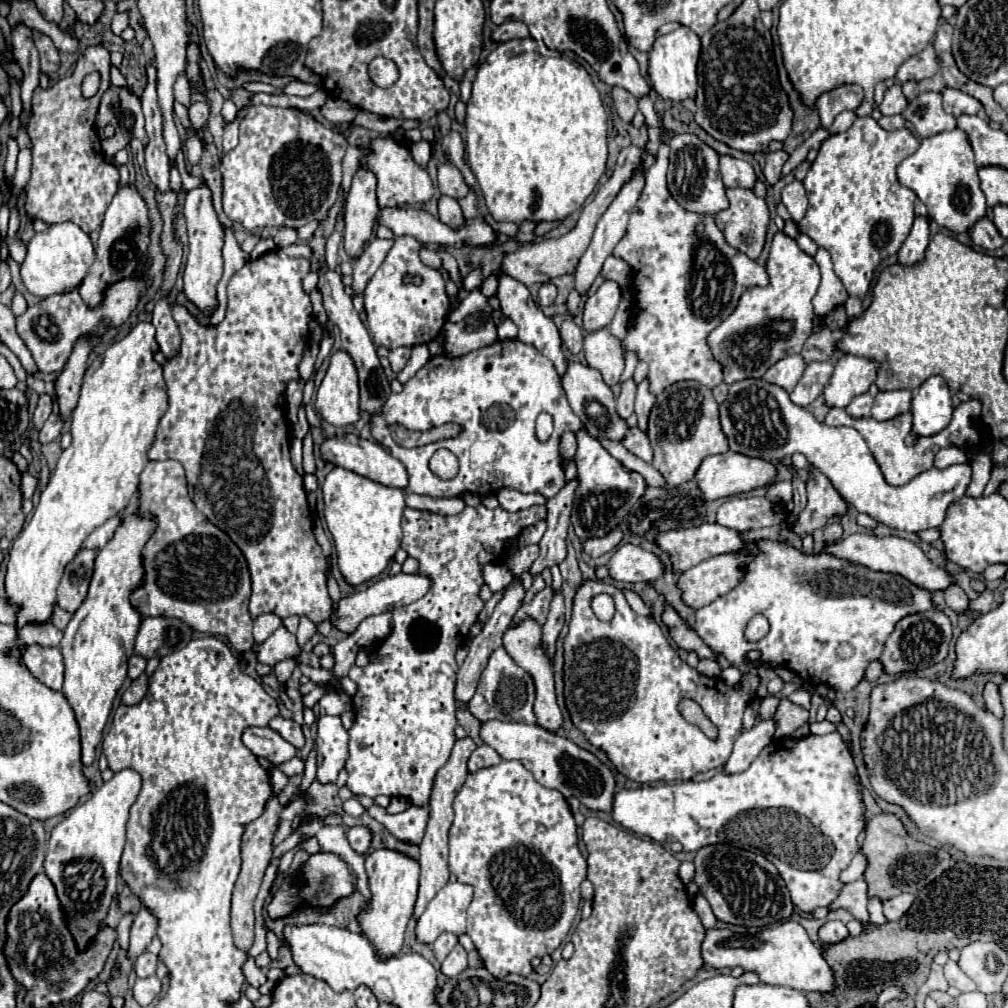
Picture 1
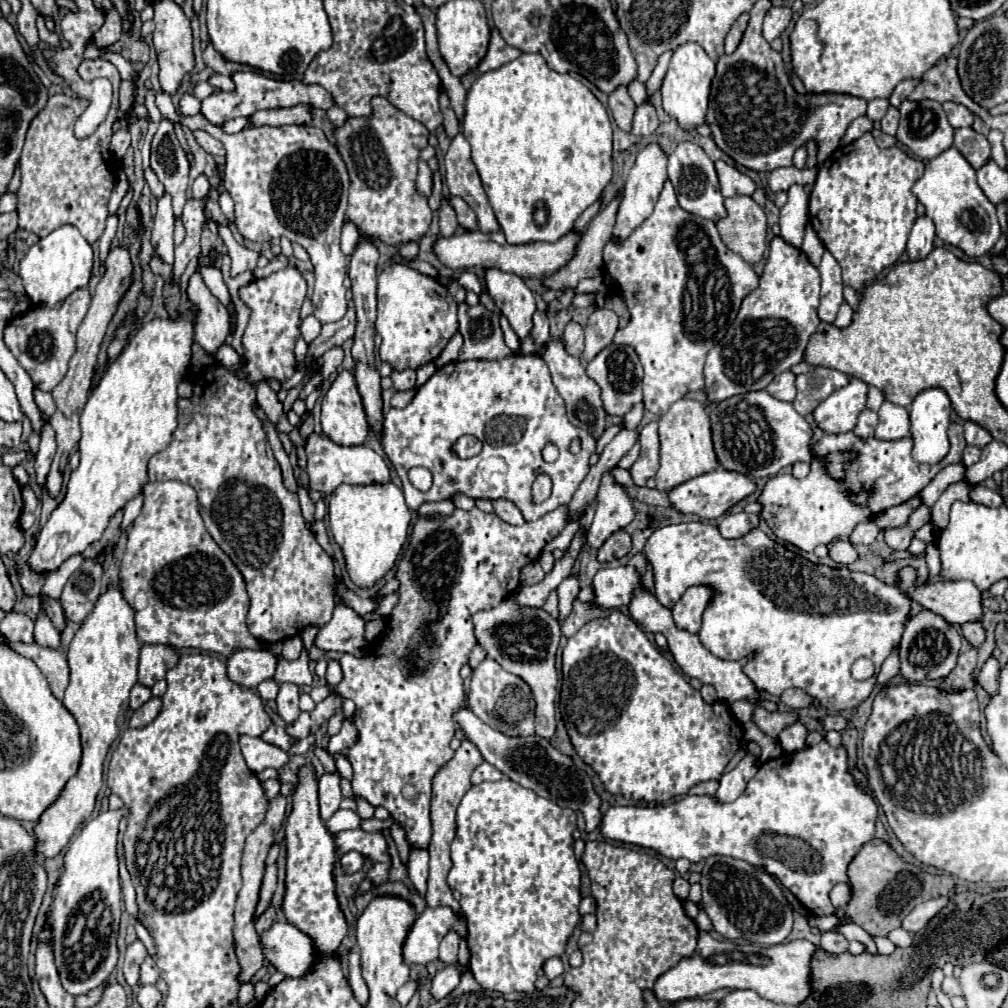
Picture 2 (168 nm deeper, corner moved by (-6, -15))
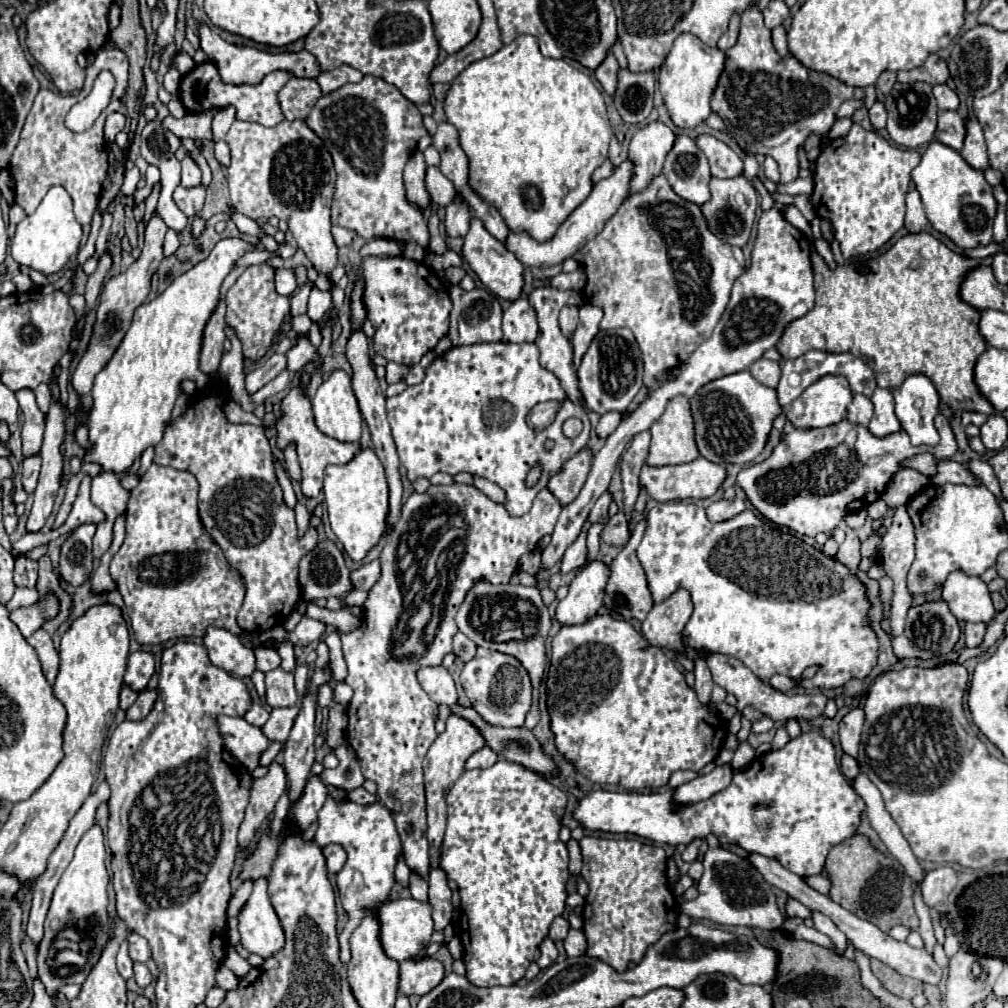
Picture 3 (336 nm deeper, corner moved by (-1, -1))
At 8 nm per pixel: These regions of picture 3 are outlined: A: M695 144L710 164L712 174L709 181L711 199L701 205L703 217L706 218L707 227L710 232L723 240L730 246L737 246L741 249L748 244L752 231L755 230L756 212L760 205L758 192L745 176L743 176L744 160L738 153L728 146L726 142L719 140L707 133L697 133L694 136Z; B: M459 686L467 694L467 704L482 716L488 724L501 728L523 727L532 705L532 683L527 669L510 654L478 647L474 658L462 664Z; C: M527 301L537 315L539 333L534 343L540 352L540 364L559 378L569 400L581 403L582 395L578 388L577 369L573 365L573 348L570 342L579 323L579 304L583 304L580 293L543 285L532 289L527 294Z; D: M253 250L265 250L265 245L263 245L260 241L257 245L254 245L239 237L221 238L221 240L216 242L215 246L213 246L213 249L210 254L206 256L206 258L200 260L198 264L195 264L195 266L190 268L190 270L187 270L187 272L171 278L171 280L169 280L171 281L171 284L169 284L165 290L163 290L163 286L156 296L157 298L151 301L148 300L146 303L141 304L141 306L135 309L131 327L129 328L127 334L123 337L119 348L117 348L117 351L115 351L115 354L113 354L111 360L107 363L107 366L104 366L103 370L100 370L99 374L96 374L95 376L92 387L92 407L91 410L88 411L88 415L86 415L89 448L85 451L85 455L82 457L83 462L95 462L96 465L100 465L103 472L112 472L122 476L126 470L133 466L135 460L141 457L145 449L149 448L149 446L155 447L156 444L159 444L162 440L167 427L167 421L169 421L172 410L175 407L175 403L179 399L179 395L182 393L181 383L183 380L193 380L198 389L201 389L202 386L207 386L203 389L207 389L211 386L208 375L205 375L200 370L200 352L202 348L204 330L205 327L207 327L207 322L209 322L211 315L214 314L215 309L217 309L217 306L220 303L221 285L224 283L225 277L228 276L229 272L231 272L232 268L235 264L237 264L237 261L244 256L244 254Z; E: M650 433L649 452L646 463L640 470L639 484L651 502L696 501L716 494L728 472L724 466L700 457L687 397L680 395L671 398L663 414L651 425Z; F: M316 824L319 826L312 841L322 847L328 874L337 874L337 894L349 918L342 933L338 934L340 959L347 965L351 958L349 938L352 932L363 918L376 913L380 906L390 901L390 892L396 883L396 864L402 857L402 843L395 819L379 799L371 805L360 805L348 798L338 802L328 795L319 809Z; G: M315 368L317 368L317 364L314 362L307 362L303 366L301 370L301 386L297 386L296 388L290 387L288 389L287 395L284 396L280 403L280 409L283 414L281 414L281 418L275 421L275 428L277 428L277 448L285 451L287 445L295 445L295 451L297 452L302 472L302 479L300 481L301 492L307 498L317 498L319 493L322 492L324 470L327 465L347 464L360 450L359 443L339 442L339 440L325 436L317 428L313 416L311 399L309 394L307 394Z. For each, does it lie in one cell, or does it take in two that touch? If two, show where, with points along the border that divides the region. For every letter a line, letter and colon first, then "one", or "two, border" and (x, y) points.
A: two, border (742, 173), (733, 177), (712, 177)
B: one
C: two, border (578, 304), (566, 304), (559, 311), (557, 317), (560, 331), (569, 339)
D: one
E: two, border (699, 457), (684, 463), (658, 466), (645, 463)
F: two, border (322, 847), (329, 843), (338, 843), (344, 850), (346, 859), (337, 874)
G: one

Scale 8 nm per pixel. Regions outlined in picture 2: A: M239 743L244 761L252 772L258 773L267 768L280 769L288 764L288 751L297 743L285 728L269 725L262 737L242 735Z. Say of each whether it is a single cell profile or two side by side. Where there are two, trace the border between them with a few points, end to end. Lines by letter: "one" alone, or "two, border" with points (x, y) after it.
A: two, border (261, 739), (276, 745), (287, 753)

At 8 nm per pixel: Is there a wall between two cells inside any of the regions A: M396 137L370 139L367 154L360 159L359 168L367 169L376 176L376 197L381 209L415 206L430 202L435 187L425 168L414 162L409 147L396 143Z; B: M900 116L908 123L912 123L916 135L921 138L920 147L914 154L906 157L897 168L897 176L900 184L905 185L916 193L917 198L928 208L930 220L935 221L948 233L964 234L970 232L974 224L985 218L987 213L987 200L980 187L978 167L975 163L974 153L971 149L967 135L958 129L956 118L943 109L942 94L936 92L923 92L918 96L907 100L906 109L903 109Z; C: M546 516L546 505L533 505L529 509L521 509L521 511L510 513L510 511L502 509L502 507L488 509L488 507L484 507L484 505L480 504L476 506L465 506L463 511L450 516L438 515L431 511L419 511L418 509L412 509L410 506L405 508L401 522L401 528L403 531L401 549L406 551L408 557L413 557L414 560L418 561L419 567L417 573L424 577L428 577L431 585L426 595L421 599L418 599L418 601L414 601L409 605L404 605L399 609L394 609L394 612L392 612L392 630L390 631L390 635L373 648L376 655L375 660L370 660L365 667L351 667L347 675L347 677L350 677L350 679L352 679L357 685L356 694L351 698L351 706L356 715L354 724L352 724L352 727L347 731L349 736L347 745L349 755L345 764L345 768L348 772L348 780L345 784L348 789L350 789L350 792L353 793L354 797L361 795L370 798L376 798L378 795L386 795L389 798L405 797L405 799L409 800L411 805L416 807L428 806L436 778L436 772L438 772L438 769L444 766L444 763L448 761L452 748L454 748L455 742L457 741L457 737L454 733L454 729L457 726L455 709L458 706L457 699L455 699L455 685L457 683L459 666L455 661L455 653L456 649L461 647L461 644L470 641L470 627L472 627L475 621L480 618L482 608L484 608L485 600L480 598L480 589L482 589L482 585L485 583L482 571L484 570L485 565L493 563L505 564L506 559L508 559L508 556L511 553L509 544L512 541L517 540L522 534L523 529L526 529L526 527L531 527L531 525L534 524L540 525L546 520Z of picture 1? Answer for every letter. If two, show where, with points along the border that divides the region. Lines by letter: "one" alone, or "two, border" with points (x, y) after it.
A: one
B: two, border (956, 128), (954, 127), (950, 130), (944, 130), (921, 138)
C: one

